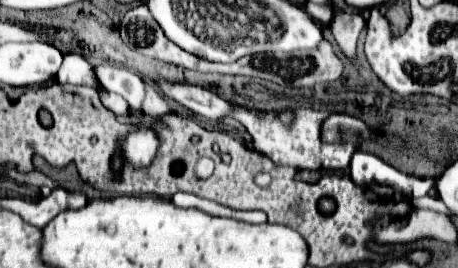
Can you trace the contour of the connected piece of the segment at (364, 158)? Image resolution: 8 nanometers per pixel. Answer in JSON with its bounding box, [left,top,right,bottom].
[350,151,408,193]

